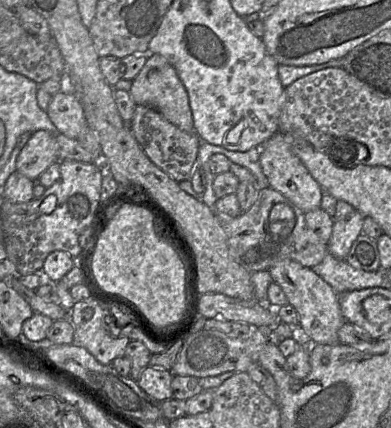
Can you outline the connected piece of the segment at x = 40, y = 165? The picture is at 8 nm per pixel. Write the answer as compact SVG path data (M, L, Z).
M46 130L33 132L17 157L16 170L35 181L52 163L59 161L55 134Z

